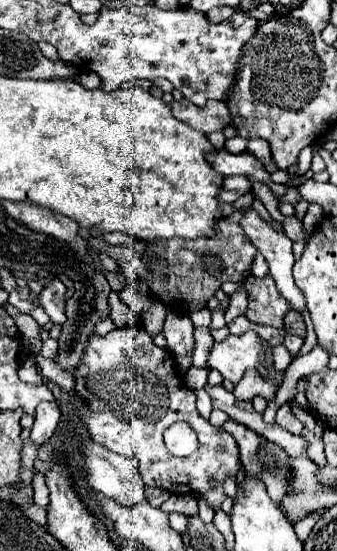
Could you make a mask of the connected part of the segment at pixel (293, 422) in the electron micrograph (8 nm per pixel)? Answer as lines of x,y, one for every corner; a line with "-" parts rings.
289,405
279,407
275,421
277,421
277,425
281,425
285,431
291,431
293,435
299,435
301,429
303,429
303,423
291,413
291,407

